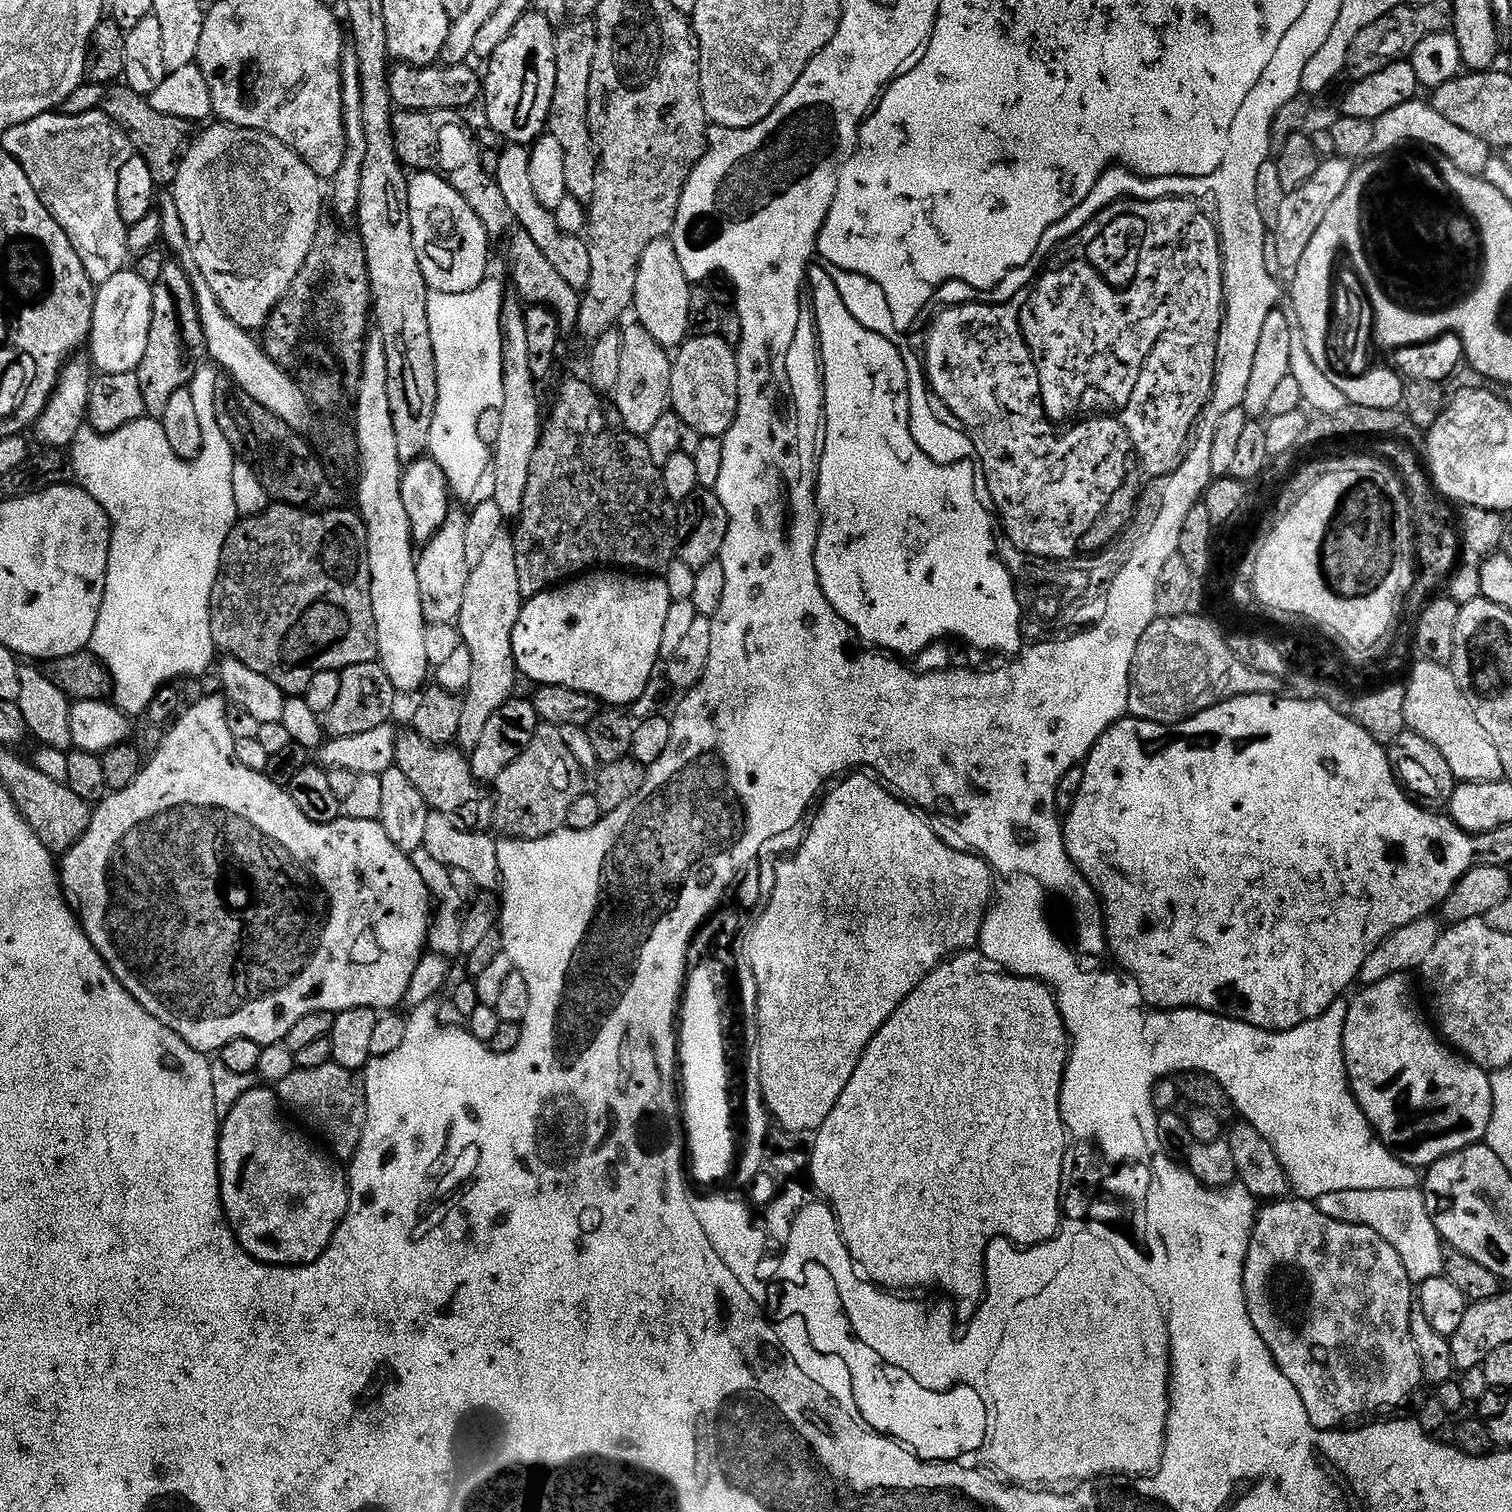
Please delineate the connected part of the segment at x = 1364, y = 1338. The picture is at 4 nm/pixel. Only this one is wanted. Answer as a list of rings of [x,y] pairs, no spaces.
[[[1281,1198],[1268,1202],[1259,1209],[1256,1225],[1252,1231],[1252,1241],[1244,1263],[1244,1293],[1246,1306],[1258,1334],[1266,1342],[1272,1352],[1277,1368],[1294,1382],[1294,1390],[1302,1394],[1302,1403],[1306,1405],[1306,1414],[1310,1414],[1310,1422],[1319,1428],[1339,1429],[1347,1416],[1356,1416],[1359,1412],[1372,1412],[1375,1408],[1388,1408],[1391,1404],[1402,1405],[1421,1387],[1424,1375],[1418,1358],[1416,1343],[1410,1330],[1410,1314],[1414,1307],[1414,1282],[1406,1274],[1406,1266],[1402,1266],[1402,1258],[1382,1234],[1370,1230],[1366,1226],[1338,1222],[1334,1218],[1326,1218],[1315,1203],[1299,1198]]]

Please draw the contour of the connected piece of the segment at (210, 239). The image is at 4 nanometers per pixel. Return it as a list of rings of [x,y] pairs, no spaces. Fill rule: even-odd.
[[[223,122],[213,123],[213,128],[208,128],[196,141],[187,145],[186,151],[183,153],[180,161],[180,169],[176,175],[175,184],[171,185],[170,196],[171,203],[176,205],[178,210],[178,218],[182,222],[182,226],[186,229],[186,242],[188,243],[187,255],[192,256],[192,260],[196,263],[198,271],[204,275],[203,283],[214,294],[214,298],[220,304],[222,310],[228,315],[229,319],[234,321],[237,326],[245,330],[263,329],[267,325],[268,320],[272,317],[272,312],[281,300],[289,295],[288,292],[292,288],[292,283],[300,276],[300,271],[305,271],[308,263],[308,255],[312,253],[312,247],[316,241],[316,235],[322,223],[324,208],[326,212],[326,196],[320,193],[322,181],[316,176],[303,160],[297,158],[293,152],[289,152],[287,148],[275,143],[269,142],[264,138],[257,138],[253,133],[245,132],[243,128],[233,128]]]

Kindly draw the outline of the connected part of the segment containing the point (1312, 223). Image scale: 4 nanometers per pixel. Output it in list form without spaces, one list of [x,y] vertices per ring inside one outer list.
[[[1343,158],[1325,159],[1314,178],[1306,186],[1287,193],[1282,202],[1282,210],[1278,210],[1278,226],[1274,229],[1274,264],[1281,268],[1285,274],[1298,270],[1298,262],[1302,262],[1302,254],[1306,254],[1306,246],[1314,234],[1318,234],[1318,226],[1330,214],[1330,206],[1349,187],[1352,172],[1349,161]]]

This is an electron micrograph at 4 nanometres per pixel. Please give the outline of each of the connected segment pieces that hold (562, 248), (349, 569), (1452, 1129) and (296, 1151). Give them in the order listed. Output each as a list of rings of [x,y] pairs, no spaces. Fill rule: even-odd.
[[[508,146],[505,149],[496,160],[494,179],[515,223],[518,222],[524,227],[522,232],[525,237],[535,240],[566,285],[583,294],[590,282],[590,254],[587,243],[583,239],[565,234],[558,226],[555,215],[538,202],[534,194],[534,182],[530,178],[529,153],[520,146]]]
[[[272,506],[261,516],[241,519],[226,538],[220,573],[212,587],[210,630],[217,649],[242,666],[250,666],[254,674],[270,678],[292,698],[308,689],[314,674],[341,673],[350,666],[371,664],[380,655],[368,565],[368,529],[355,511],[336,511]]]
[[[1396,973],[1388,976],[1382,982],[1367,985],[1361,989],[1361,994],[1355,999],[1352,998],[1346,1018],[1346,1026],[1343,1028],[1343,1050],[1344,1061],[1347,1064],[1349,1084],[1355,1094],[1360,1109],[1366,1114],[1369,1124],[1376,1129],[1376,1135],[1385,1144],[1398,1150],[1398,1155],[1404,1163],[1417,1170],[1427,1170],[1430,1165],[1439,1160],[1441,1156],[1447,1156],[1449,1152],[1457,1152],[1463,1148],[1468,1148],[1471,1144],[1479,1144],[1487,1137],[1490,1118],[1492,1117],[1492,1078],[1485,1069],[1478,1067],[1467,1060],[1465,1056],[1457,1054],[1439,1036],[1439,1033],[1432,1027],[1430,1028],[1412,990],[1409,982],[1411,980],[1403,973]]]
[[[268,1086],[259,1087],[242,1093],[237,1098],[236,1105],[229,1112],[226,1112],[220,1126],[220,1197],[224,1203],[224,1215],[228,1221],[228,1225],[235,1232],[241,1246],[255,1260],[260,1260],[264,1264],[275,1264],[277,1266],[312,1264],[328,1249],[330,1242],[334,1238],[334,1234],[338,1230],[338,1226],[346,1218],[346,1214],[348,1213],[348,1177],[345,1169],[323,1147],[320,1147],[321,1149],[315,1148],[302,1133],[295,1132],[284,1121],[285,1113],[282,1111],[282,1105],[275,1091]]]

